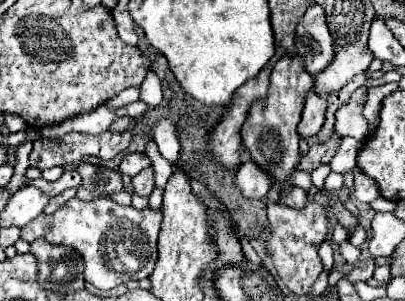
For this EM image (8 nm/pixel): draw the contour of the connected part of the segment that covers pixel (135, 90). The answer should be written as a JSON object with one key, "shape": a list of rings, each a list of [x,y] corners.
{"shape":[[[129,87],[125,91],[121,91],[117,97],[113,97],[109,101],[109,107],[121,107],[121,105],[127,105],[127,103],[133,103],[139,99],[139,87]]]}

